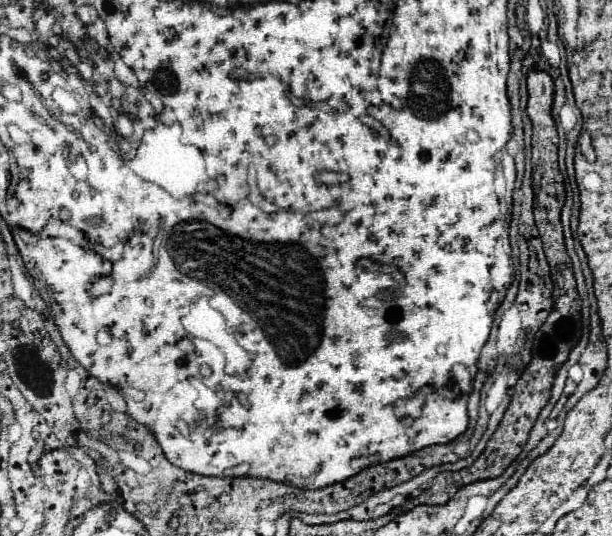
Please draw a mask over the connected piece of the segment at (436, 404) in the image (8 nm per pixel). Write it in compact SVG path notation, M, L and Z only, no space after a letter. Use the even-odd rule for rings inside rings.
M430 393L420 419L414 421L418 437L414 445L408 443L408 453L434 443L452 443L458 435L462 435L468 429L466 401L468 397L460 397L460 401L446 401L438 393Z

